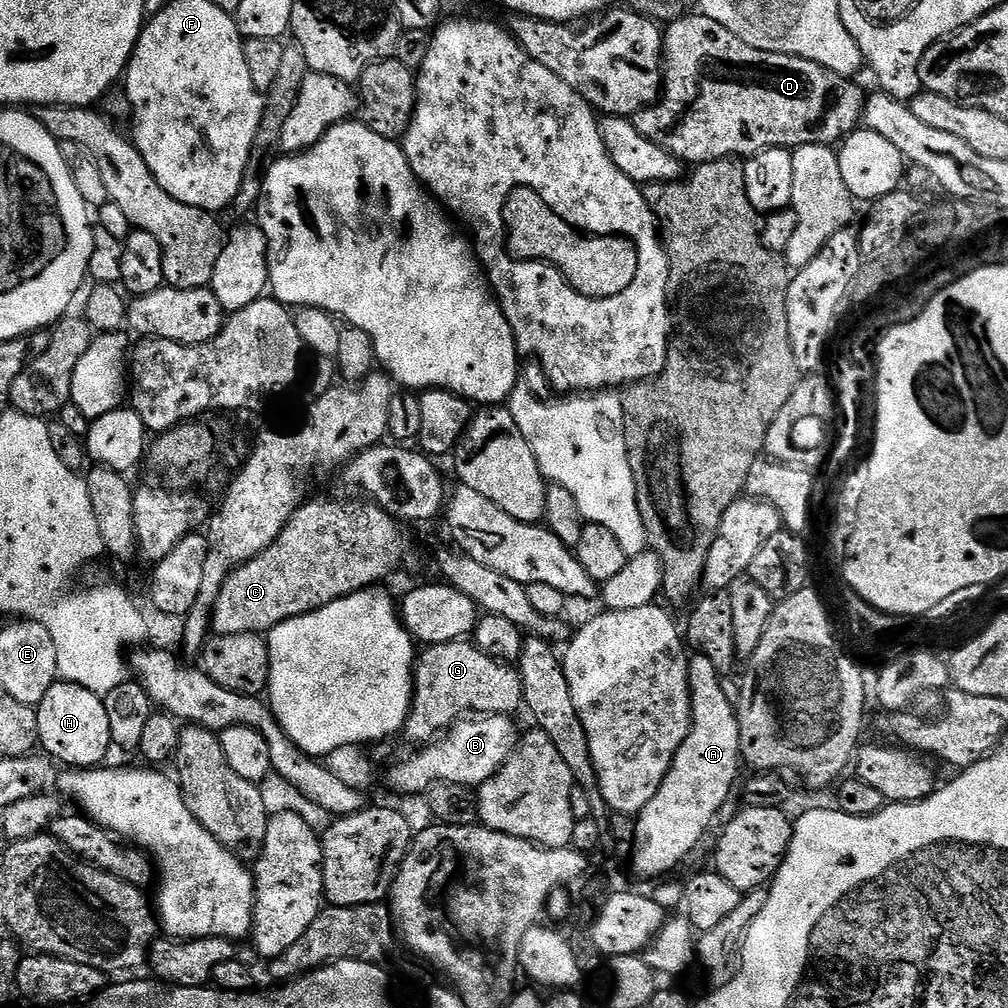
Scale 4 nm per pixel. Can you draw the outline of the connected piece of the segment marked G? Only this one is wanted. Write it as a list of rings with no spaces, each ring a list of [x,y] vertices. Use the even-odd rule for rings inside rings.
[[[467,639],[430,644],[419,653],[416,662],[412,709],[402,736],[416,744],[412,746],[423,746],[447,732],[465,714],[506,716],[521,711],[523,703],[522,678],[513,665],[482,654]]]

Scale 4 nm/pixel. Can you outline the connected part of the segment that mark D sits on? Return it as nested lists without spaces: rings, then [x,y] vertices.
[[[685,14],[678,19],[671,21],[664,32],[664,59],[671,62],[664,72],[664,83],[662,85],[662,95],[651,108],[643,108],[642,111],[631,117],[632,125],[637,128],[647,140],[654,141],[658,146],[662,146],[670,154],[674,154],[681,162],[687,162],[695,166],[714,162],[725,158],[747,158],[753,156],[755,152],[761,152],[763,148],[786,148],[795,150],[802,144],[827,144],[835,145],[843,141],[850,132],[857,131],[864,114],[864,102],[866,92],[863,92],[855,83],[855,79],[847,76],[839,76],[806,58],[798,58],[790,54],[774,54],[766,50],[758,50],[754,46],[746,46],[742,38],[730,34],[726,26],[714,22],[714,18],[703,14]]]

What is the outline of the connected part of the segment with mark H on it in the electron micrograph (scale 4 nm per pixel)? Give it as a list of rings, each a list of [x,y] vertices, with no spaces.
[[[57,682],[46,690],[42,702],[35,705],[35,709],[38,714],[39,747],[53,760],[76,770],[94,768],[107,761],[104,759],[113,742],[110,738],[110,718],[106,718],[106,706],[101,697],[77,684]]]

